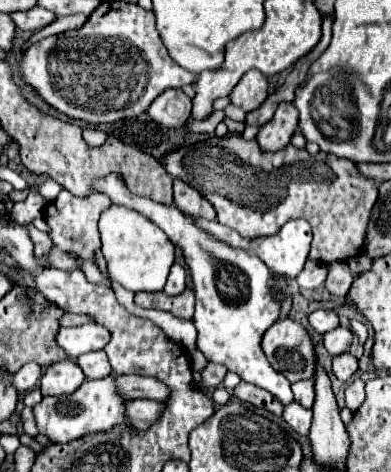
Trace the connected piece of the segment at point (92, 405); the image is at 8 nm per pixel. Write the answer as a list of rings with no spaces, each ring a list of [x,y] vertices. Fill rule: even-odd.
[[[116,373],[98,379],[98,381],[84,381],[74,393],[62,397],[44,397],[42,403],[34,407],[38,431],[54,443],[70,443],[84,435],[104,433],[116,425],[126,425],[134,429],[130,419],[126,417],[126,399],[120,395],[116,387]]]

